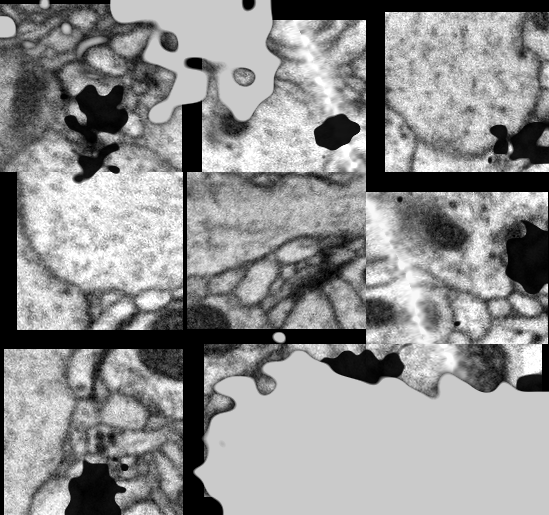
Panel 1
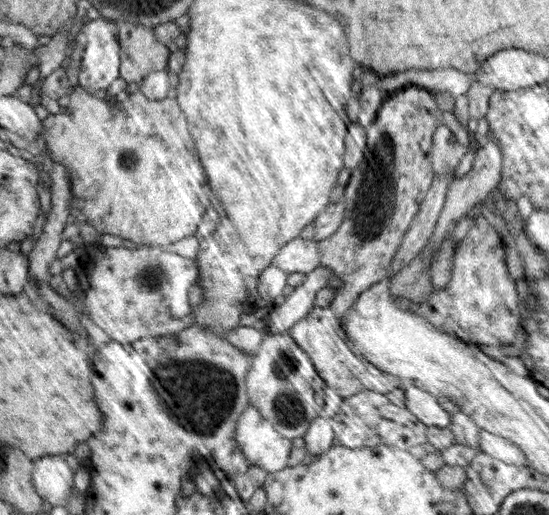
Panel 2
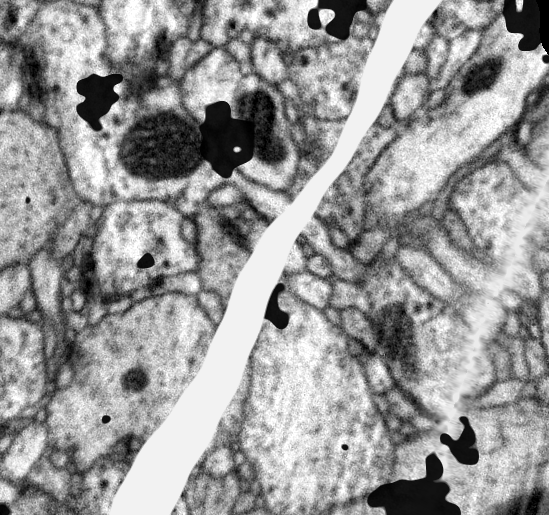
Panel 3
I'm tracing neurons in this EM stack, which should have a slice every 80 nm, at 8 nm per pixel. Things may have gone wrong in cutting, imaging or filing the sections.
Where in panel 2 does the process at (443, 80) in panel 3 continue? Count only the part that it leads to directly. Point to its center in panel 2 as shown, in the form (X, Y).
(504, 449)

